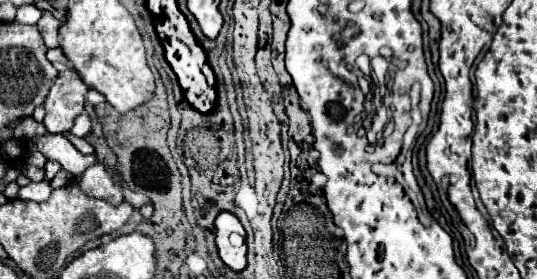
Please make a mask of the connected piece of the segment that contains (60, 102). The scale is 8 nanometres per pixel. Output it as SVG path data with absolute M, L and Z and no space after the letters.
M73 69L59 71L53 89L49 89L47 101L45 101L45 119L43 125L47 133L67 133L73 127L75 117L83 111L85 105L85 93L87 85L81 81L79 73Z

